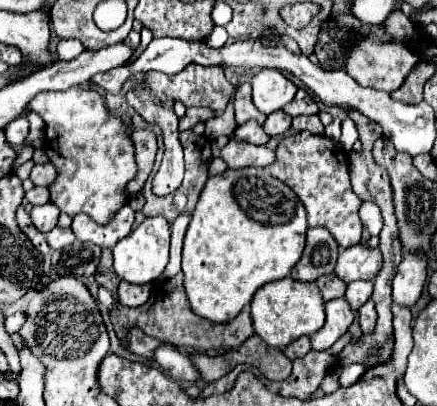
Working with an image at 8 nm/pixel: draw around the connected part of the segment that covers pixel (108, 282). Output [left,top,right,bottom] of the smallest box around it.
[94,249,120,294]

